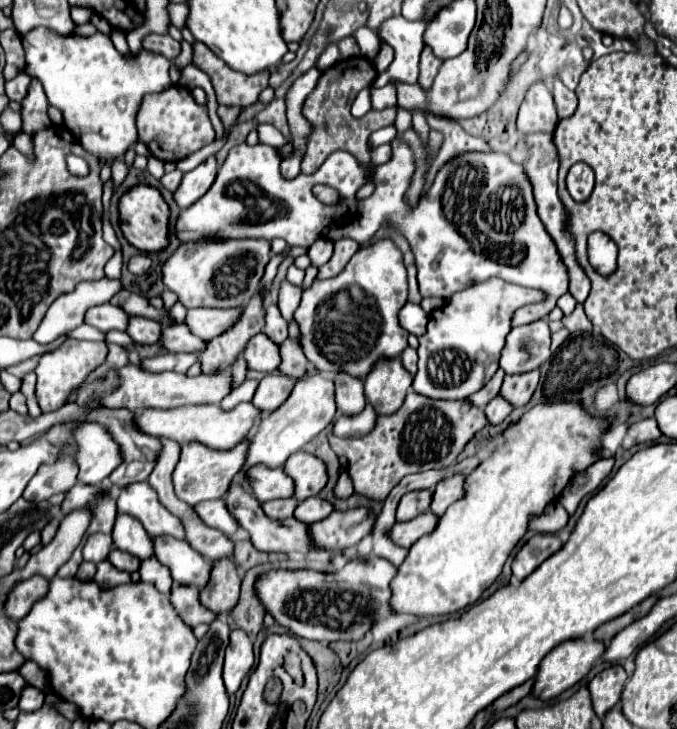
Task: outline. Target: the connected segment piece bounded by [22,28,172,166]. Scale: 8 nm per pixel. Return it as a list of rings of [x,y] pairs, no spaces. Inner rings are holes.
[[[34,28],[22,36],[22,42],[26,52],[26,74],[42,84],[50,106],[56,106],[62,112],[64,126],[76,136],[86,152],[98,158],[100,166],[112,164],[118,158],[122,160],[128,148],[138,142],[136,112],[142,98],[150,92],[160,92],[172,84],[168,76],[168,68],[172,62],[168,58],[144,48],[138,54],[120,54],[106,34],[94,34],[86,38],[80,34],[64,36],[48,28]]]

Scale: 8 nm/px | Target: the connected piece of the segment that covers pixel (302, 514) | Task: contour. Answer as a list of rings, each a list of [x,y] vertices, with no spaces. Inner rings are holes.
[[[314,496],[314,498],[308,498],[304,502],[298,504],[294,516],[306,524],[314,524],[318,520],[324,520],[328,514],[334,512],[334,504],[320,498],[320,496]]]

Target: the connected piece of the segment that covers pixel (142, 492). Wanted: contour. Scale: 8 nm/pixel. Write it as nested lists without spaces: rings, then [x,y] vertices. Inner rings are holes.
[[[136,482],[136,484],[130,484],[128,488],[122,488],[116,502],[118,502],[118,510],[122,510],[142,522],[148,536],[156,538],[156,536],[168,534],[178,540],[184,538],[180,520],[176,520],[176,516],[172,516],[172,512],[168,512],[156,500],[156,492],[152,492],[152,488],[148,484]]]

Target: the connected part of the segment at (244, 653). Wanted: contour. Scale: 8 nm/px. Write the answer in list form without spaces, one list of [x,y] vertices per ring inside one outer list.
[[[232,630],[224,660],[224,684],[228,694],[234,694],[240,688],[252,664],[254,664],[254,650],[250,638],[246,636],[244,630]]]

